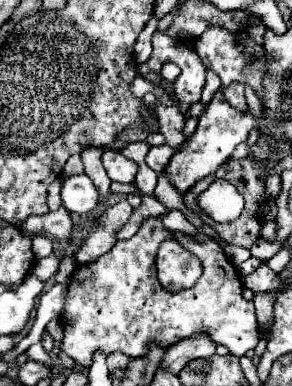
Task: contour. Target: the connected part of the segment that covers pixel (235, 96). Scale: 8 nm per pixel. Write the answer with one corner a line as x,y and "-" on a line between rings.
237,83
235,85
229,85
225,87
225,99
239,111
247,111
247,101
245,101
245,87
239,87

